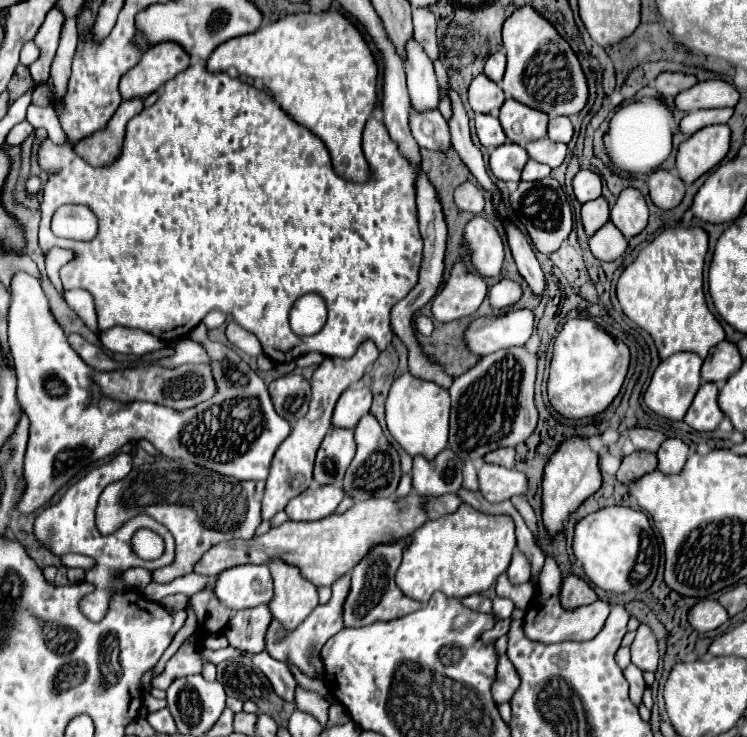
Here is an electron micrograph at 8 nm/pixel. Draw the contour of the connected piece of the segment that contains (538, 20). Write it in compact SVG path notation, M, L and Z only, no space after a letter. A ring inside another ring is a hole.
M530 4L516 8L504 22L502 40L508 54L508 66L502 90L514 100L538 108L552 116L578 114L588 102L588 82L576 52L558 34L558 30Z

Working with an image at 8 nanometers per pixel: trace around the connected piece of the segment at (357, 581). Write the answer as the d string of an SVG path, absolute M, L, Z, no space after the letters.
M402 542L374 546L368 556L352 570L352 590L344 604L344 622L350 628L368 626L376 620L394 620L422 608L420 602L404 596L394 582L394 574L402 562Z

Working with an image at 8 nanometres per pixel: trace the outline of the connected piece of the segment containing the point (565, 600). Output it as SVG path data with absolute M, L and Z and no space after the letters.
M570 574L564 578L562 584L562 592L560 592L560 600L564 608L578 608L578 606L586 606L592 604L596 600L596 592L578 576Z

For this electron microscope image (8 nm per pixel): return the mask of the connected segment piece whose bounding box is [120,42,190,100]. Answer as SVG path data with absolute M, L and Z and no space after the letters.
M176 42L154 44L144 52L140 62L122 76L120 94L124 100L134 96L146 98L172 80L178 72L186 70L188 64L190 56Z

